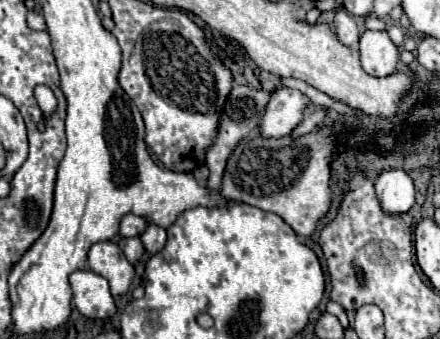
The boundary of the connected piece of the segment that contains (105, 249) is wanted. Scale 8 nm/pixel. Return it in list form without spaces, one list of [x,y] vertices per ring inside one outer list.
[[[97,242],[95,246],[91,246],[87,262],[91,272],[107,278],[113,296],[121,296],[129,292],[135,278],[135,268],[127,262],[125,254],[117,244]]]

